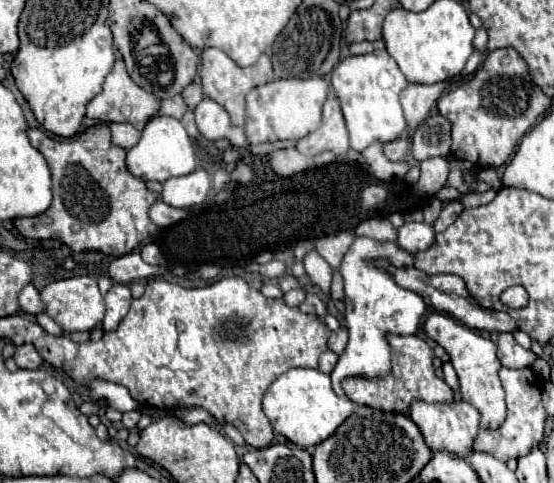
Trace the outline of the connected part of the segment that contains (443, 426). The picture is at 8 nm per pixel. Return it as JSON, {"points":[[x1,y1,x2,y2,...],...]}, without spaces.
{"points":[[456,398,452,402,424,402,424,400,414,400,410,404,410,418,416,422,416,426,420,426,420,432,424,434,424,440,428,442,428,446,438,452,438,450,448,450,452,454,460,454,462,458,466,458,470,454,470,446,472,440,478,432,478,410]]}

